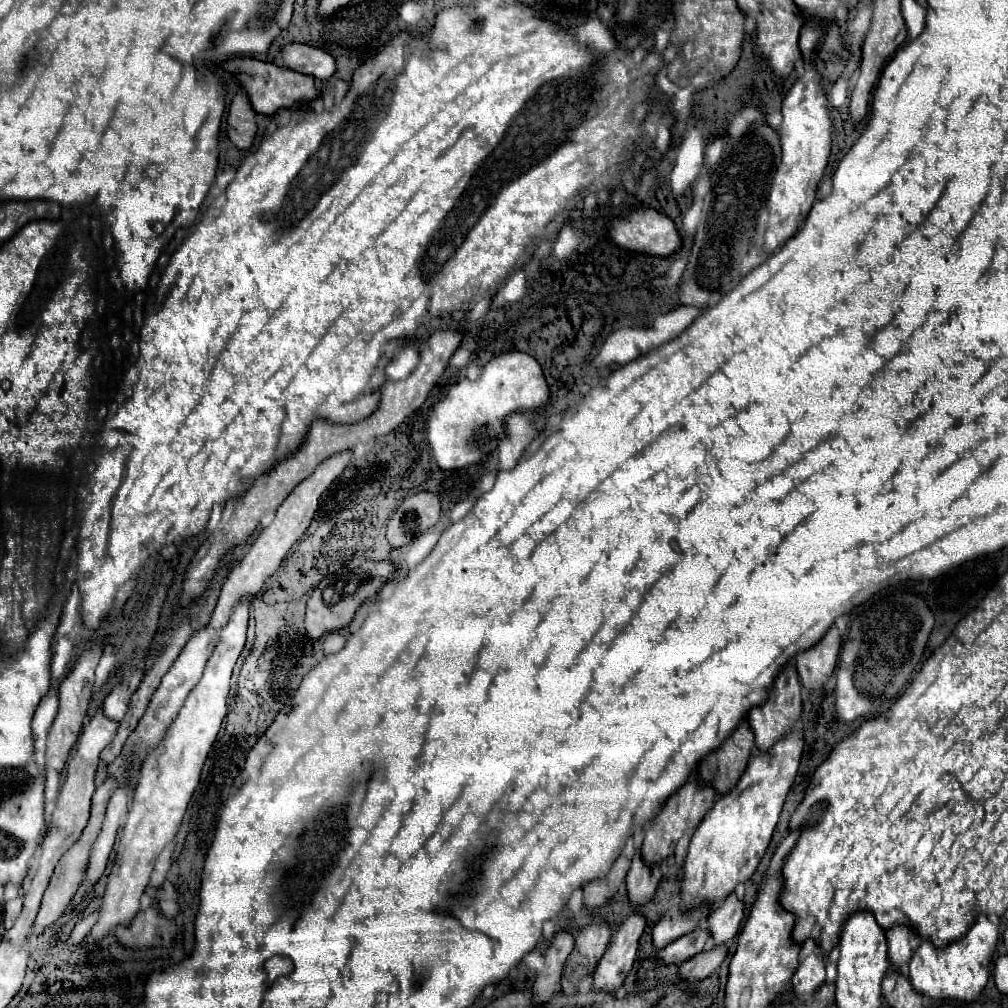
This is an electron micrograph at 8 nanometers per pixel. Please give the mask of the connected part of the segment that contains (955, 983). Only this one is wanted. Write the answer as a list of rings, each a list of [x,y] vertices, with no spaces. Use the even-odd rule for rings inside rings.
[[[980,915],[964,939],[954,941],[944,949],[936,949],[930,941],[922,941],[922,945],[918,947],[918,951],[910,961],[908,979],[916,993],[928,995],[934,1001],[970,1003],[982,993],[982,989],[988,983],[996,943],[998,943],[998,927],[986,915]]]

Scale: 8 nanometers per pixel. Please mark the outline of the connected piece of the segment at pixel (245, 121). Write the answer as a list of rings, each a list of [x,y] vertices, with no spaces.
[[[236,93],[230,101],[230,111],[226,119],[226,135],[238,149],[250,149],[256,135],[254,109],[244,93]]]

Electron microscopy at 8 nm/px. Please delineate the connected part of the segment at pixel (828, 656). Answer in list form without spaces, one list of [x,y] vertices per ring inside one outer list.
[[[832,627],[820,643],[816,643],[812,649],[800,653],[794,661],[798,679],[808,691],[822,689],[824,683],[832,677],[840,653],[840,635],[838,629]]]

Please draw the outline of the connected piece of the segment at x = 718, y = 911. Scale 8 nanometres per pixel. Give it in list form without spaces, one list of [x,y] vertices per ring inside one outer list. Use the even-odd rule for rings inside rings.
[[[728,895],[722,905],[712,909],[708,915],[708,933],[714,945],[726,945],[734,939],[744,917],[744,905],[734,895]]]

